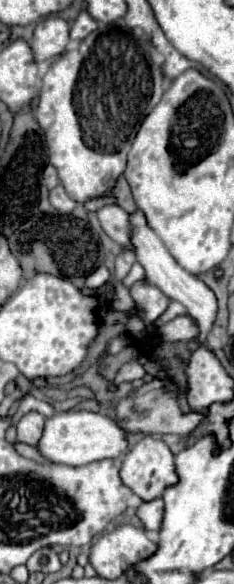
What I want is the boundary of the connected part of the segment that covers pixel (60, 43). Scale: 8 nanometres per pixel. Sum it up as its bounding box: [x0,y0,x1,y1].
[30,16,70,62]

